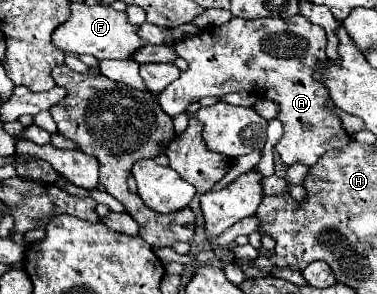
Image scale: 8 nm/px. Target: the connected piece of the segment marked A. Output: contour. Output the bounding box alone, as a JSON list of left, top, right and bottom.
[159,16,347,166]

